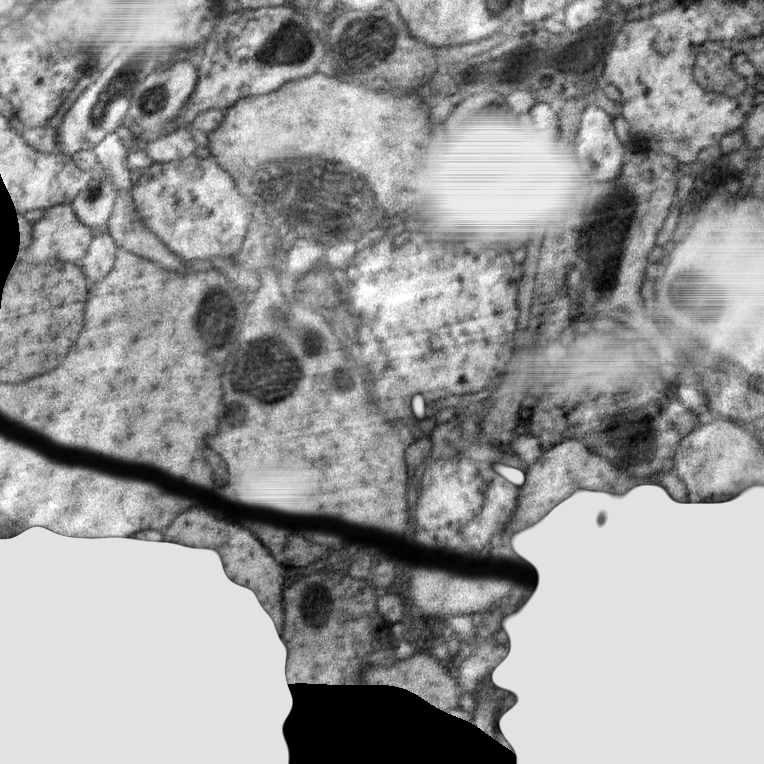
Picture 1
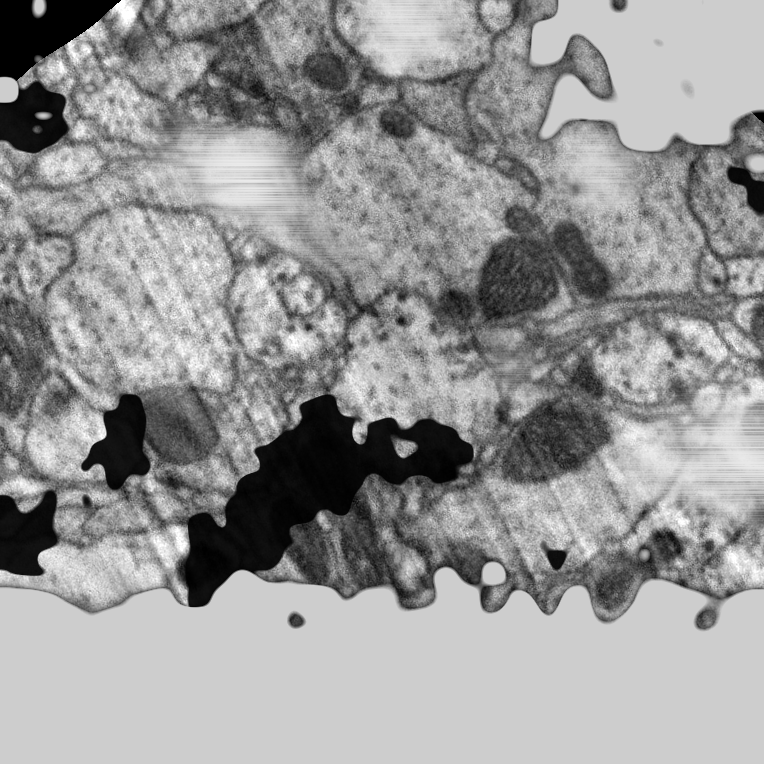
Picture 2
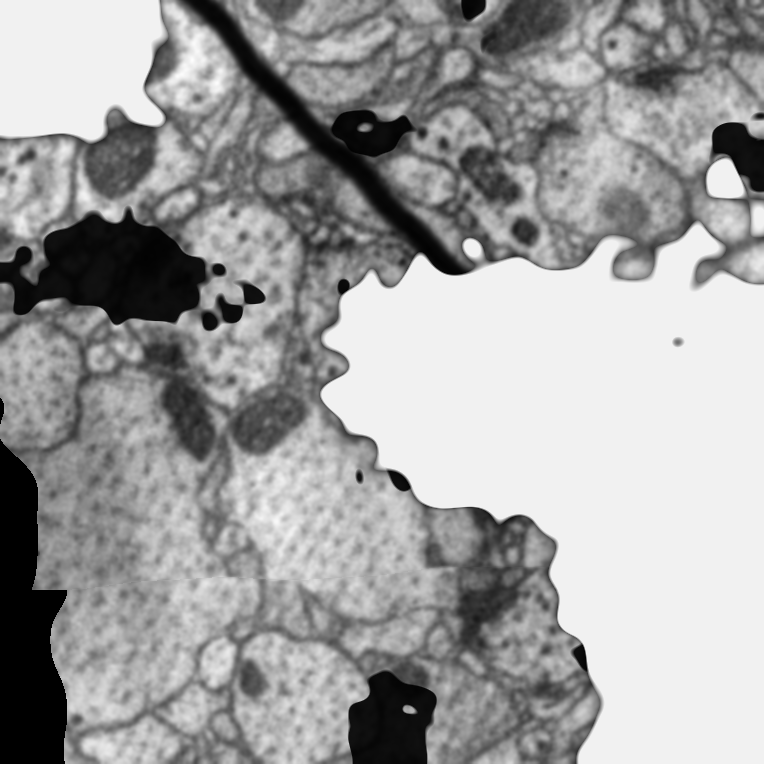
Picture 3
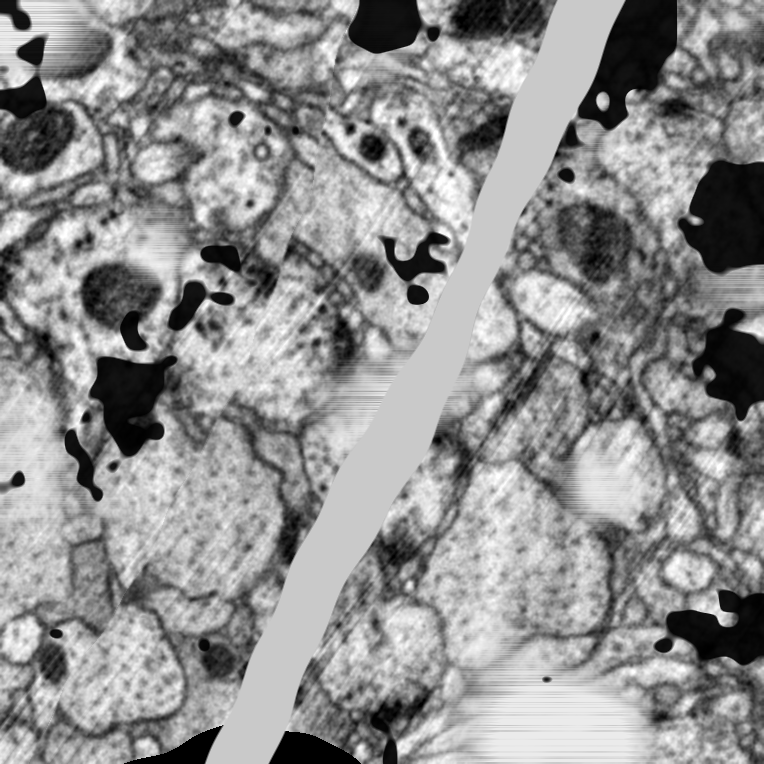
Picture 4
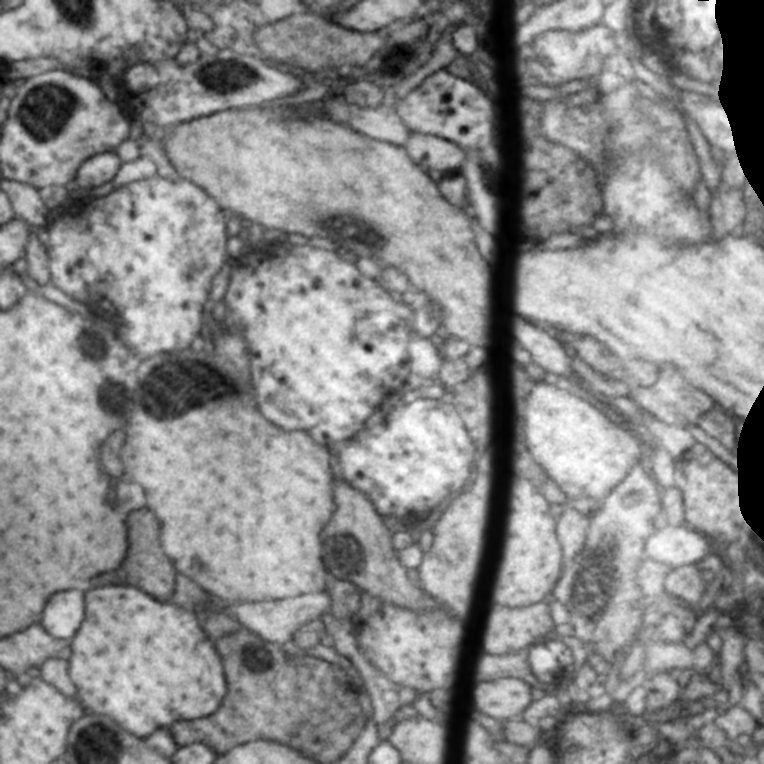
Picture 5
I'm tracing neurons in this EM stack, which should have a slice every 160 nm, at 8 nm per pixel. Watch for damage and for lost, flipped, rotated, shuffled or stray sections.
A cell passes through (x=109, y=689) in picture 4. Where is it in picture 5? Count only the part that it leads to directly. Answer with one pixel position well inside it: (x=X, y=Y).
(x=144, y=662)

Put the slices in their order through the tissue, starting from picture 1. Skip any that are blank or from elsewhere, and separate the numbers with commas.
1, 2, 5, 3, 4

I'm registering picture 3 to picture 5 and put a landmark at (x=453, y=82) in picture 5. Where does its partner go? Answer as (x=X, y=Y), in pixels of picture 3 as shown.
(x=462, y=100)

